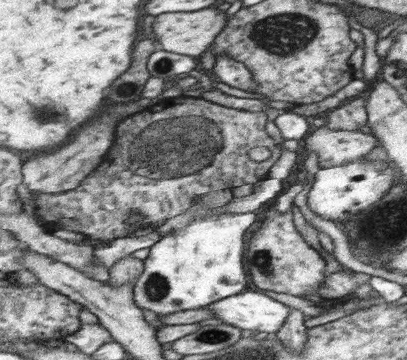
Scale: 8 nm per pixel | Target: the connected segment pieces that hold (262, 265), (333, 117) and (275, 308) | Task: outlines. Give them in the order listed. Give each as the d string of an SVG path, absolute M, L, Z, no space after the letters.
M272 207L262 215L263 222L252 236L249 252L251 275L257 288L303 298L317 294L317 290L326 282L329 261L304 240L302 231L294 224L295 211L288 210L285 213Z
M357 96L346 101L329 114L326 126L334 130L361 130L368 126L368 110L366 101Z
M246 291L215 302L209 307L224 323L252 330L260 335L280 332L292 314L292 307L262 292Z

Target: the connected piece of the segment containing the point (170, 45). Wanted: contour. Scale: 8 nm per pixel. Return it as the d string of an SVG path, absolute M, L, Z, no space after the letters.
M216 8L194 14L164 14L156 20L156 34L164 50L200 56L228 26L228 14Z

